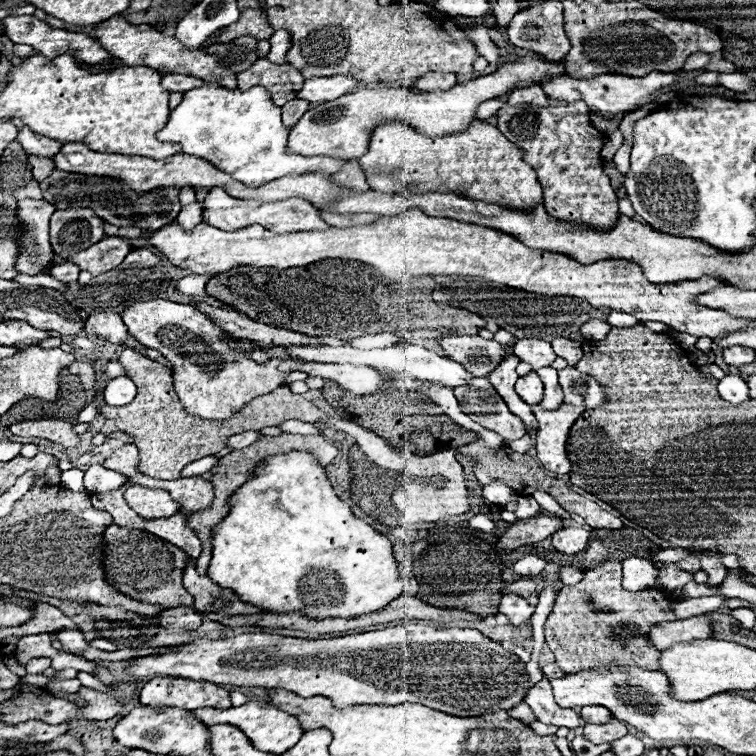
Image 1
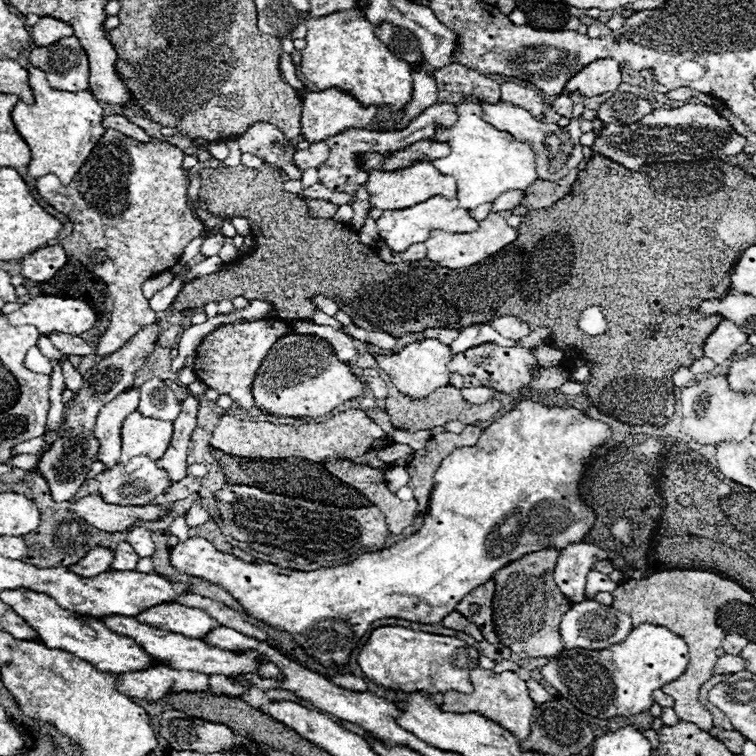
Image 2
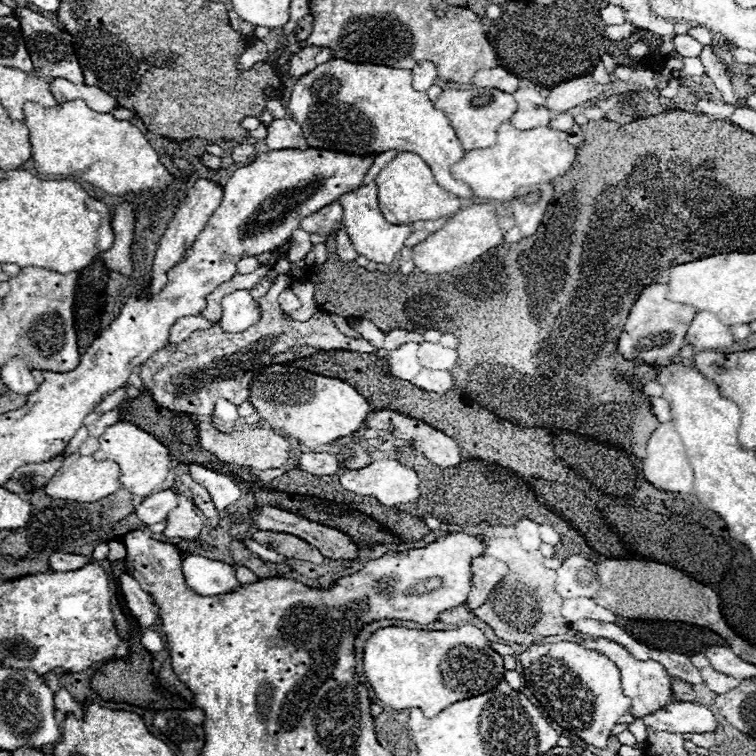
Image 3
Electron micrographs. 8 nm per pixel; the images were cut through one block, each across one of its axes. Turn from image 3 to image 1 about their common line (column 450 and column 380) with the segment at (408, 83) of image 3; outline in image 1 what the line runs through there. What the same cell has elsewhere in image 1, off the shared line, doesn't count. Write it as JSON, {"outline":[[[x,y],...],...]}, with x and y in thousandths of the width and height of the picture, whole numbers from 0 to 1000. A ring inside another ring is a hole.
{"outline":[[[627,159],[619,172],[608,177],[595,177],[595,180],[579,180],[579,183],[566,183],[545,169],[540,169],[532,161],[516,161],[508,167],[500,167],[492,175],[492,188],[487,201],[474,209],[474,214],[481,222],[521,222],[519,230],[495,230],[487,225],[487,246],[497,254],[508,257],[561,257],[561,254],[603,254],[611,257],[614,262],[619,259],[622,265],[632,267],[646,267],[646,270],[659,270],[680,278],[706,278],[712,270],[717,270],[717,249],[709,238],[706,222],[701,222],[690,212],[690,201],[651,164]]]}

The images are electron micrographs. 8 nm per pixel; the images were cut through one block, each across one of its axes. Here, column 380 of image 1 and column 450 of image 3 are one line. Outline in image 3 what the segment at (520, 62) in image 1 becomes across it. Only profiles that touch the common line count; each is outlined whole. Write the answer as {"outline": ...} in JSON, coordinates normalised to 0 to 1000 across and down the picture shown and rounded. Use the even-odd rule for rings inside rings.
{"outline":[[[590,116],[582,130],[574,135],[574,140],[585,148],[590,148],[598,169],[603,172],[603,180],[608,183],[614,198],[627,196],[646,196],[656,188],[656,172],[664,161],[675,159],[683,148],[683,132],[675,122],[664,122],[656,116],[624,116],[624,119],[603,119]]]}

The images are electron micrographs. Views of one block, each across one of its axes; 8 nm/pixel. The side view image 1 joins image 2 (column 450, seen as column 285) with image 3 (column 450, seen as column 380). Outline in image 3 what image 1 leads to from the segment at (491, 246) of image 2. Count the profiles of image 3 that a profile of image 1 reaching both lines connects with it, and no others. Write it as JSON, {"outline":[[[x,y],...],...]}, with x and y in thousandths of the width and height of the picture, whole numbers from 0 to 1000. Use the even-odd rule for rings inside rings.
{"outline":[[[624,270],[603,280],[579,307],[571,307],[563,317],[548,325],[545,341],[548,341],[550,354],[563,362],[590,362],[590,360],[601,360],[611,352],[624,349],[640,333],[661,325],[664,320],[667,320],[667,312],[659,299],[656,272],[653,270]]]}

